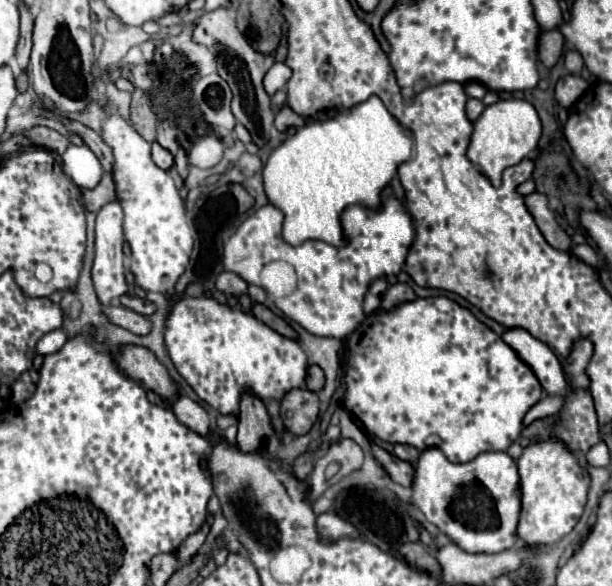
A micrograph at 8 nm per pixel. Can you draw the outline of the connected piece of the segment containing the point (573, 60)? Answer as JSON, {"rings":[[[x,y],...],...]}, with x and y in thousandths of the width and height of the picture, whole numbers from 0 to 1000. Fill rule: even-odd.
{"rings":[[[926,87],[923,90],[923,118],[936,128],[946,128],[953,118],[953,97],[943,87]]]}

